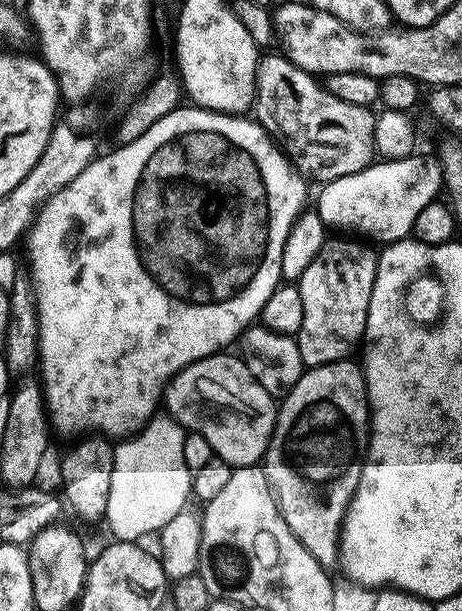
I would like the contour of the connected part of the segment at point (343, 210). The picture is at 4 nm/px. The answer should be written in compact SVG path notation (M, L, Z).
M412 155L403 158L401 161L380 160L378 163L372 163L366 169L357 171L353 175L345 175L341 179L326 182L320 188L323 190L319 193L317 212L323 224L332 230L347 231L343 229L352 229L355 232L352 234L363 239L370 239L372 242L390 243L401 241L412 236L417 215L421 215L421 211L425 211L425 207L429 207L429 203L440 196L439 189L441 193L443 188L442 167L434 156L423 158Z

